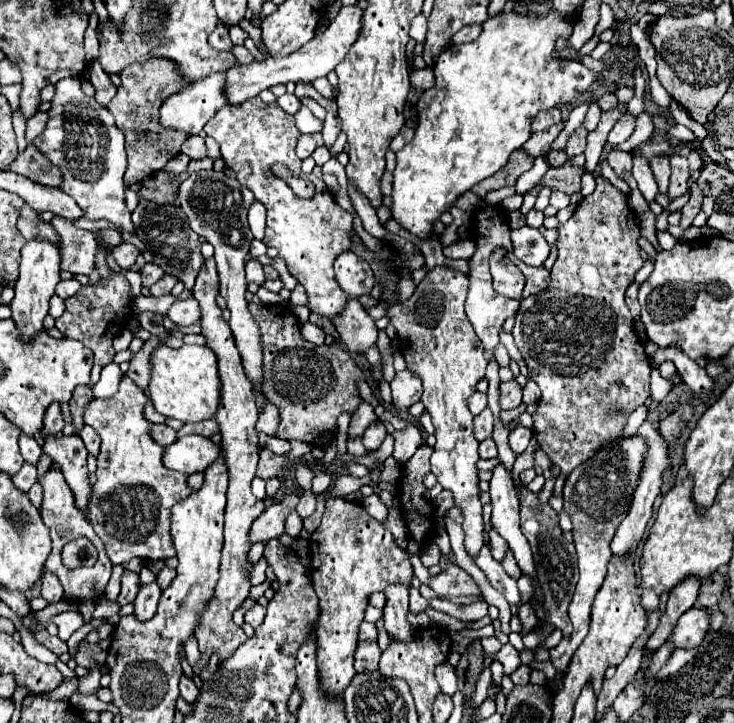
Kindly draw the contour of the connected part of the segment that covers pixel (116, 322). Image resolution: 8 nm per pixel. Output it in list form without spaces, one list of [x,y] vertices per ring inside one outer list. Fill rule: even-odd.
[[[99,244],[95,266],[101,276],[101,284],[97,286],[83,286],[76,295],[65,300],[65,312],[61,318],[57,318],[55,326],[63,332],[65,338],[73,338],[83,342],[87,348],[93,350],[95,354],[95,368],[103,368],[105,364],[113,362],[115,350],[113,350],[113,338],[117,336],[119,330],[125,328],[129,314],[133,310],[133,300],[131,300],[131,288],[129,282],[121,272],[113,272],[107,266],[107,246]]]

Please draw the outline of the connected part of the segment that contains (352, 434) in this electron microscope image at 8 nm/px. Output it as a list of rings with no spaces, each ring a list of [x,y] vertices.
[[[363,400],[363,402],[357,406],[357,410],[353,412],[353,416],[351,416],[351,424],[349,424],[349,430],[347,430],[347,440],[361,438],[363,432],[365,432],[365,428],[367,428],[371,422],[375,422],[375,420],[377,420],[377,416],[375,416],[375,412],[373,412],[373,406]]]

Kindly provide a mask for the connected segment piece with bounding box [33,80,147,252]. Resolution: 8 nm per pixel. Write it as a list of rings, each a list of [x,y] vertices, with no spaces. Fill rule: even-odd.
[[[79,80],[57,82],[53,108],[49,110],[49,122],[41,136],[33,140],[41,154],[57,164],[65,176],[61,190],[75,198],[77,206],[89,220],[109,220],[121,228],[121,234],[145,252],[147,246],[138,236],[133,236],[131,212],[125,206],[125,184],[123,174],[127,168],[127,156],[123,146],[123,132],[115,126],[115,118],[107,108],[89,98],[81,90]]]

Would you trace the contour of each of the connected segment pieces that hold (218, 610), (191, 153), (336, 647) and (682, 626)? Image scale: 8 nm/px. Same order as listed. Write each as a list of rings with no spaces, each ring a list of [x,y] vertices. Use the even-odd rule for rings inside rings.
[[[205,260],[205,266],[201,268],[197,282],[193,286],[193,296],[199,302],[201,308],[201,328],[203,336],[207,338],[207,346],[215,352],[217,364],[219,364],[219,380],[221,380],[221,398],[215,412],[215,420],[221,428],[223,436],[223,454],[229,468],[229,490],[227,490],[227,508],[224,516],[224,543],[221,550],[221,566],[219,566],[219,580],[215,586],[213,598],[205,604],[205,610],[199,614],[199,624],[195,628],[195,636],[199,640],[199,650],[207,656],[219,654],[219,660],[229,658],[239,644],[247,640],[241,626],[233,622],[233,610],[243,604],[243,600],[249,594],[249,572],[251,564],[247,562],[249,552],[249,528],[253,520],[265,510],[263,500],[257,500],[251,494],[251,480],[255,478],[255,468],[259,460],[259,436],[255,430],[257,424],[257,404],[253,390],[249,388],[249,380],[245,380],[245,372],[241,368],[241,356],[237,356],[237,346],[233,344],[233,336],[229,332],[229,324],[221,318],[221,308],[217,306],[217,268],[215,260]]]
[[[191,136],[183,142],[181,146],[181,154],[187,154],[189,158],[193,160],[199,160],[199,158],[205,158],[207,156],[207,150],[205,150],[205,142],[201,136]]]
[[[329,498],[325,506],[323,520],[319,528],[311,534],[309,538],[311,544],[311,580],[313,588],[319,598],[319,620],[315,626],[317,634],[317,664],[321,672],[321,688],[331,696],[331,698],[341,698],[341,692],[347,688],[349,680],[355,676],[353,668],[353,652],[357,648],[357,634],[359,634],[359,624],[363,622],[363,614],[367,608],[369,594],[375,590],[383,590],[385,584],[393,582],[403,582],[409,584],[413,576],[413,568],[409,562],[409,556],[405,550],[401,550],[395,542],[391,532],[371,518],[367,510],[359,502],[349,502],[343,498]]]
[[[691,608],[679,618],[679,622],[677,622],[677,626],[667,642],[673,646],[673,650],[677,650],[677,648],[691,650],[697,644],[701,644],[707,630],[709,630],[707,614],[703,610]]]

